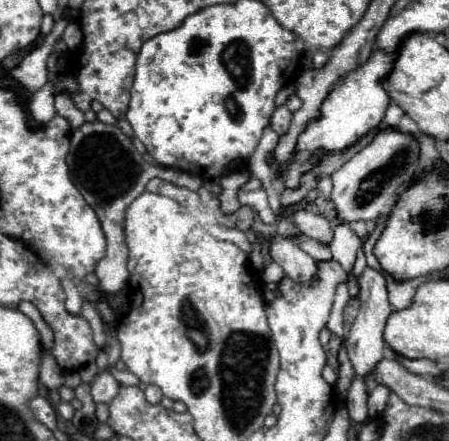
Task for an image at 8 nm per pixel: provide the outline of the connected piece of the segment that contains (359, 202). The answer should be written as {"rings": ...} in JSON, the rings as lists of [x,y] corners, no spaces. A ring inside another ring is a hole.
{"rings":[[[381,131],[375,139],[353,155],[339,171],[331,175],[333,191],[331,201],[337,209],[337,219],[345,225],[355,221],[375,221],[379,215],[387,215],[395,197],[409,185],[415,175],[419,161],[419,143],[409,133],[401,131]]]}

